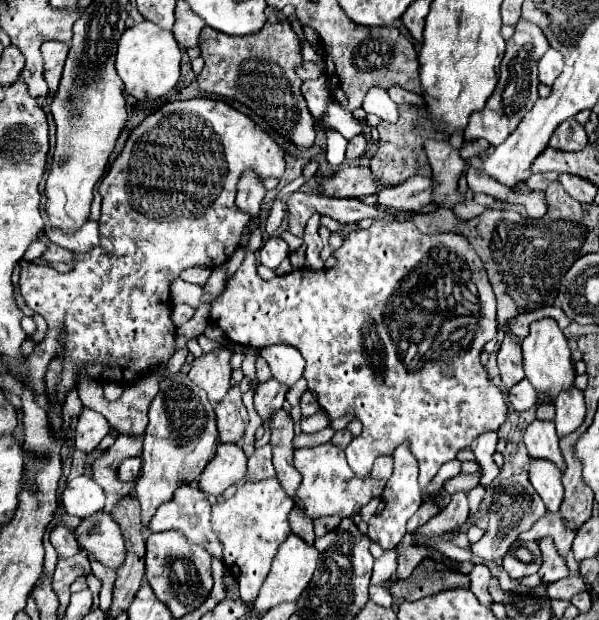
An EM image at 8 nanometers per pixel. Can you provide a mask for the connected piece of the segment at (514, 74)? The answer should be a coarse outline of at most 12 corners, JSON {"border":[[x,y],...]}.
{"border":[[520,18],[466,140],[502,144],[538,100],[544,32]]}

